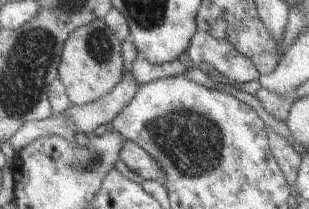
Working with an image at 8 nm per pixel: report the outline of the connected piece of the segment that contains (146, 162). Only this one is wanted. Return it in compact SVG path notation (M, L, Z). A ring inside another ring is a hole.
M123 141L117 158L119 161L123 161L129 171L139 175L141 179L152 179L165 185L167 179L165 179L165 173L161 171L161 167L158 167L157 161L151 155L147 155L136 143Z

